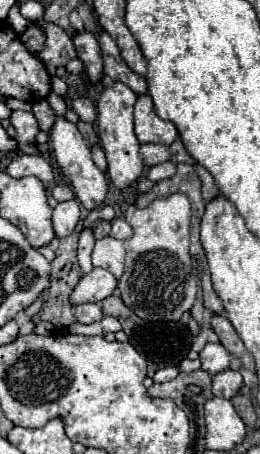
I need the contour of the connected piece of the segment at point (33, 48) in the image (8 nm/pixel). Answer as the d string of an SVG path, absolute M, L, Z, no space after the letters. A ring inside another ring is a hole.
M28 27L22 35L20 35L20 41L26 45L26 49L30 51L30 53L38 53L42 47L44 47L44 33L42 33L42 29L38 29L38 27Z

